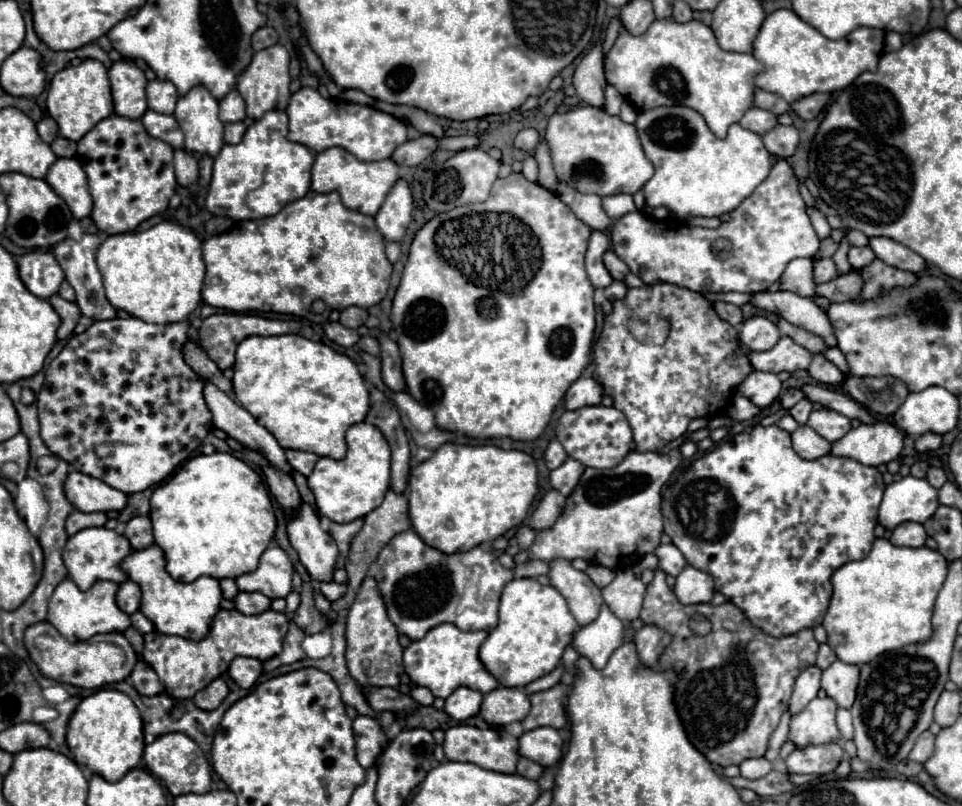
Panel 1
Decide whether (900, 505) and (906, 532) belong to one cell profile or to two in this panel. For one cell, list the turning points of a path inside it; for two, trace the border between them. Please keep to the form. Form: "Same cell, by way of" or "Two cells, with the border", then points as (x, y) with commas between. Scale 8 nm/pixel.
Two cells, with the border (892, 530), (895, 529), (897, 525), (909, 521), (914, 521), (923, 524)

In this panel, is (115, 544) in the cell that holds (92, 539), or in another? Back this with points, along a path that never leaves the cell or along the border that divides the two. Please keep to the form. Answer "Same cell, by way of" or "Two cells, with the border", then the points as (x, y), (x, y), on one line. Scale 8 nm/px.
Same cell, by way of (104, 536)

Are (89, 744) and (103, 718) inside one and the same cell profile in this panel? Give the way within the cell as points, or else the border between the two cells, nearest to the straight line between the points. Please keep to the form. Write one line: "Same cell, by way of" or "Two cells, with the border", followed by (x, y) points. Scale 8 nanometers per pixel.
Same cell, by way of (96, 732)

